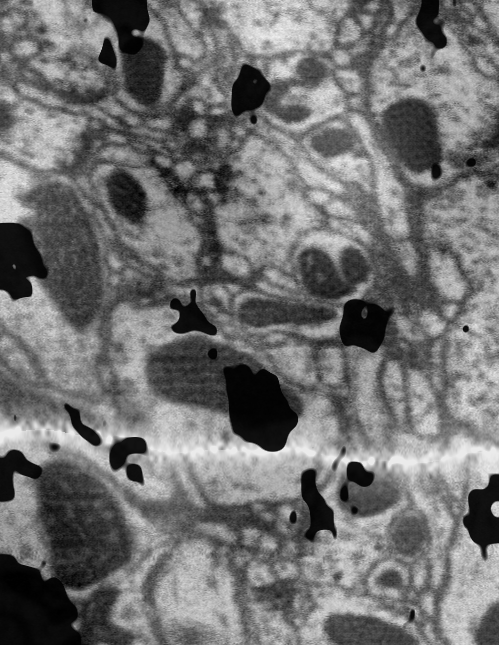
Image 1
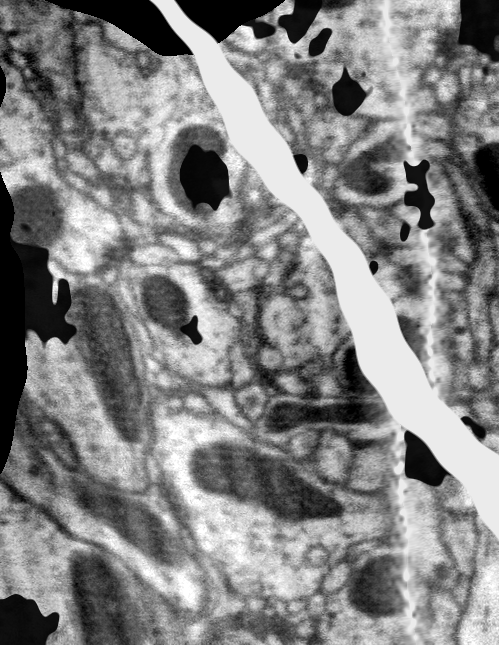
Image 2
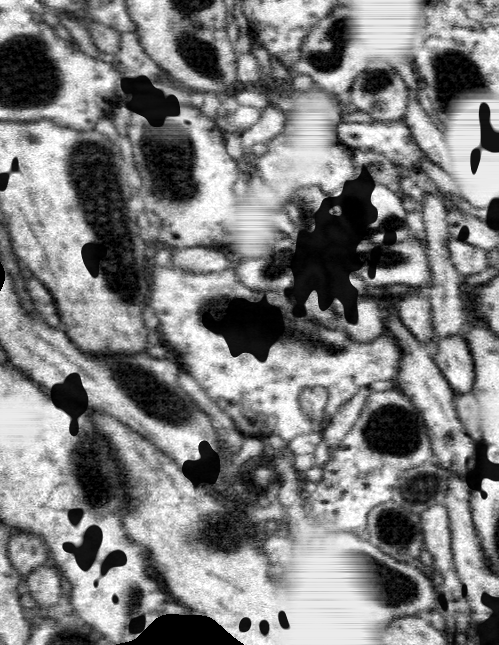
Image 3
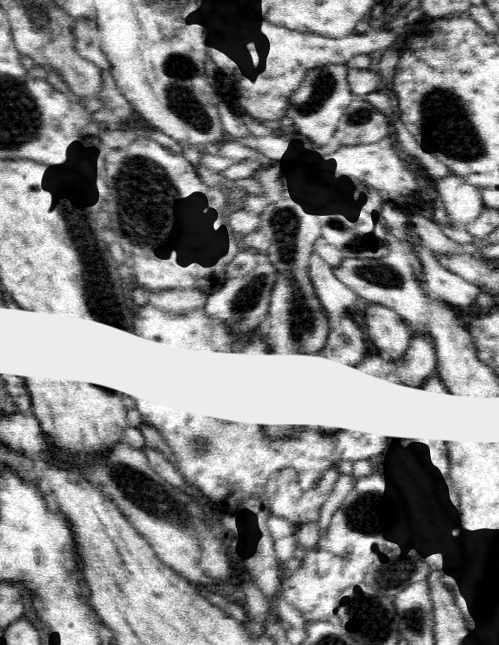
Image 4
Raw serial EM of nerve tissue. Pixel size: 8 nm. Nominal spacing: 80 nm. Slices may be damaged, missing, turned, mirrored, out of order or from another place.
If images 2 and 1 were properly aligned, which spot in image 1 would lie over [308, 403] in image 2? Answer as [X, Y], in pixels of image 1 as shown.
[276, 300]

